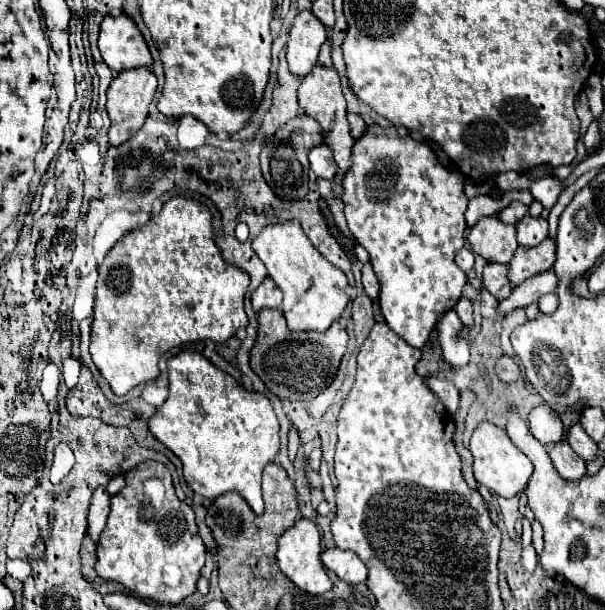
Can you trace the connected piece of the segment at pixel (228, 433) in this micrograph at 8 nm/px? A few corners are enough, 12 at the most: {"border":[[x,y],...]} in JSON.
{"border":[[198,352],[168,358],[150,432],[196,494],[262,514],[270,400]]}

